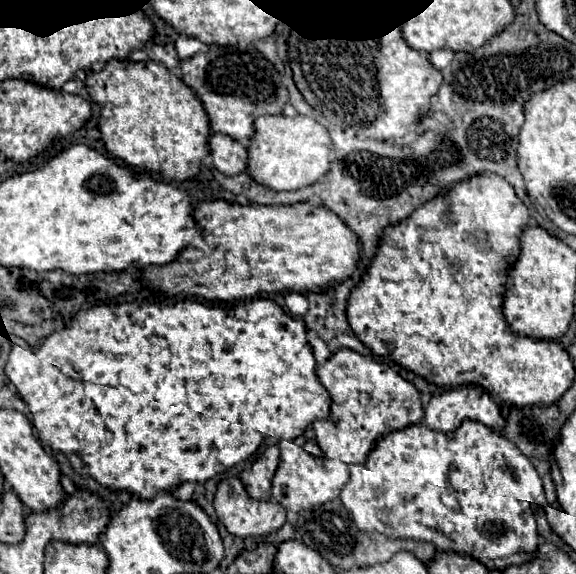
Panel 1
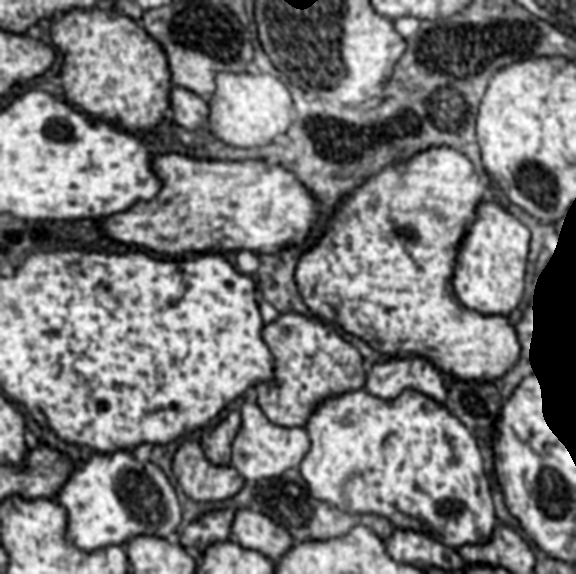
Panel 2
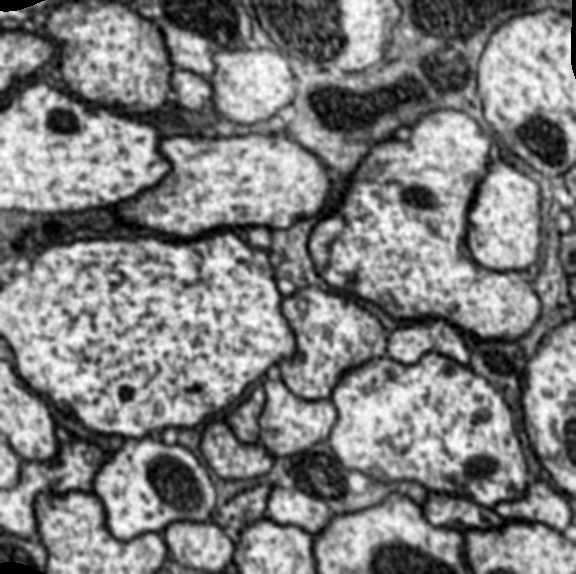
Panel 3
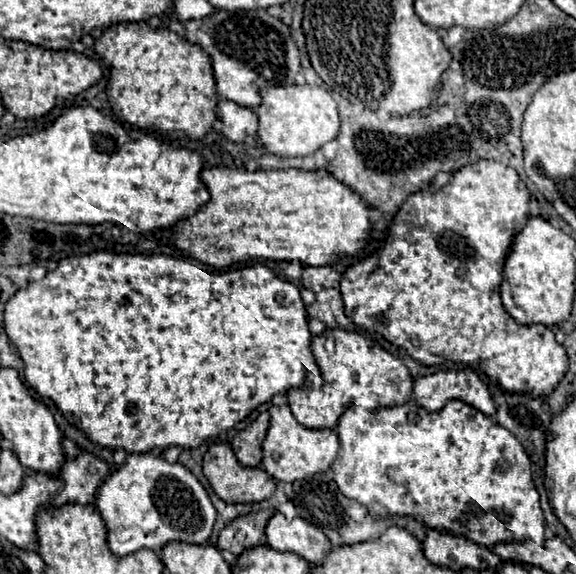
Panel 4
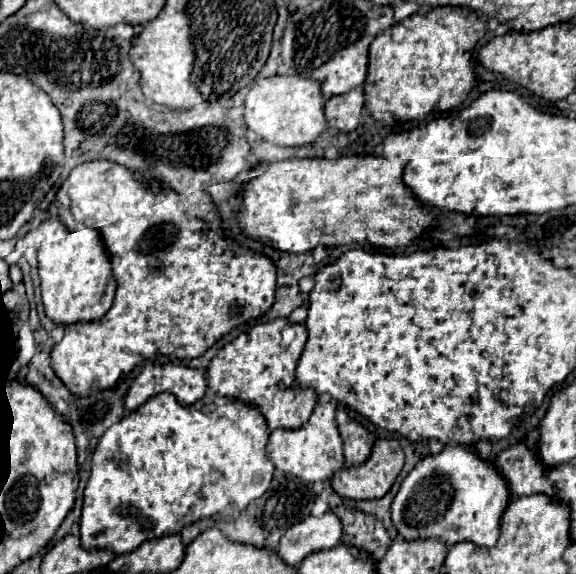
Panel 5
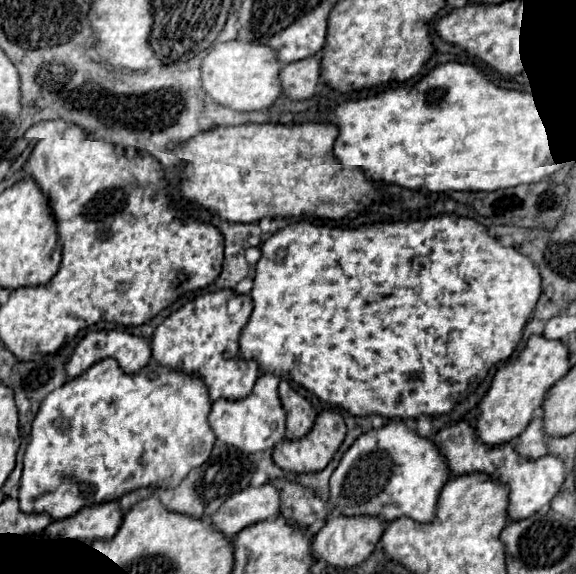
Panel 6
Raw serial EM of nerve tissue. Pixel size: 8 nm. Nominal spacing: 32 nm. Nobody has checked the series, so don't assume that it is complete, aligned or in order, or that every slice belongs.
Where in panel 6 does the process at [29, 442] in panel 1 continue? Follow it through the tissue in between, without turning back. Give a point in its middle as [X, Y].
[504, 412]

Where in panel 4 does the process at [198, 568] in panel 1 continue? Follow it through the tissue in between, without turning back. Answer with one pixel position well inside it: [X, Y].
[147, 502]

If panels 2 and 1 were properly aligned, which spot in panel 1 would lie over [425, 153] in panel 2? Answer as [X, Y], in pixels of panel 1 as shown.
[470, 185]

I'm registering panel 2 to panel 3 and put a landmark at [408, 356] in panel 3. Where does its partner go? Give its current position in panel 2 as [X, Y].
[387, 392]

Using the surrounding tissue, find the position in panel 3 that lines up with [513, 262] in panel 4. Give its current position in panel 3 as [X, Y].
[481, 211]

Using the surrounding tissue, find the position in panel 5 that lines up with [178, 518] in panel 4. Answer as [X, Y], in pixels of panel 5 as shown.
[431, 511]

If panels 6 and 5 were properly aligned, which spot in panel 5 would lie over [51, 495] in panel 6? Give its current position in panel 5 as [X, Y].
[111, 531]

